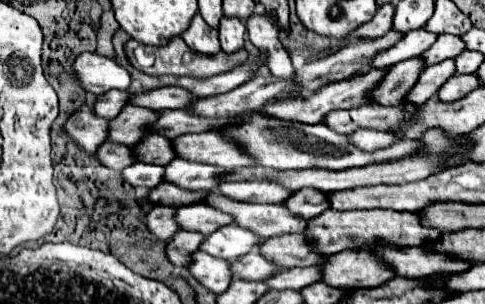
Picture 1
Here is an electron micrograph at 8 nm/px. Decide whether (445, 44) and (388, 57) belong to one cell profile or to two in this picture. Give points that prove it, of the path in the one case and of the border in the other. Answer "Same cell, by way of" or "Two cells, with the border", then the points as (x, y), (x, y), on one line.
Two cells, with the border (419, 57), (424, 51), (426, 51), (426, 49), (429, 49), (436, 42), (436, 39), (439, 36)

